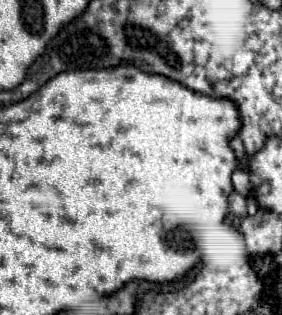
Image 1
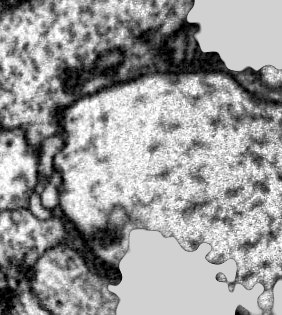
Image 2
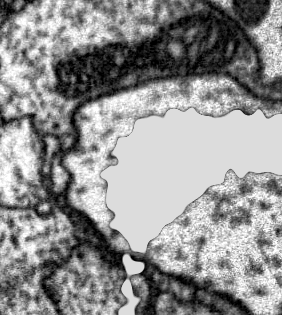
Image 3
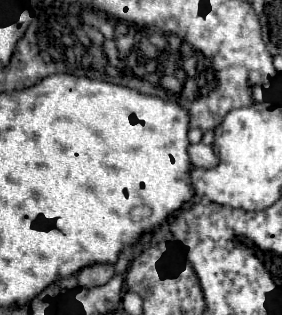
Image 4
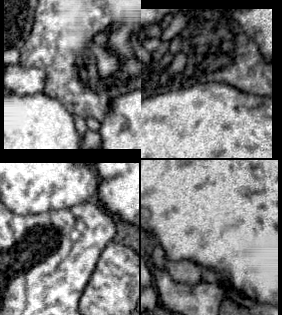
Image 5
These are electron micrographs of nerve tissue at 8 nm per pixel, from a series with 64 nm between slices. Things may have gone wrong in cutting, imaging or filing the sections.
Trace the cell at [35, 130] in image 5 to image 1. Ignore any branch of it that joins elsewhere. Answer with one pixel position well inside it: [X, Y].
[275, 174]

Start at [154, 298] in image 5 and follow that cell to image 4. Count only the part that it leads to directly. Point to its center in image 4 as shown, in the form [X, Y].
[131, 303]

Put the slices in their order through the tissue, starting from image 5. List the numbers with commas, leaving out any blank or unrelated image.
5, 4, 3, 2, 1

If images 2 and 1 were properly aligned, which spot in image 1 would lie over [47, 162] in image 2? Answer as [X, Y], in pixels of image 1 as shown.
[234, 162]

